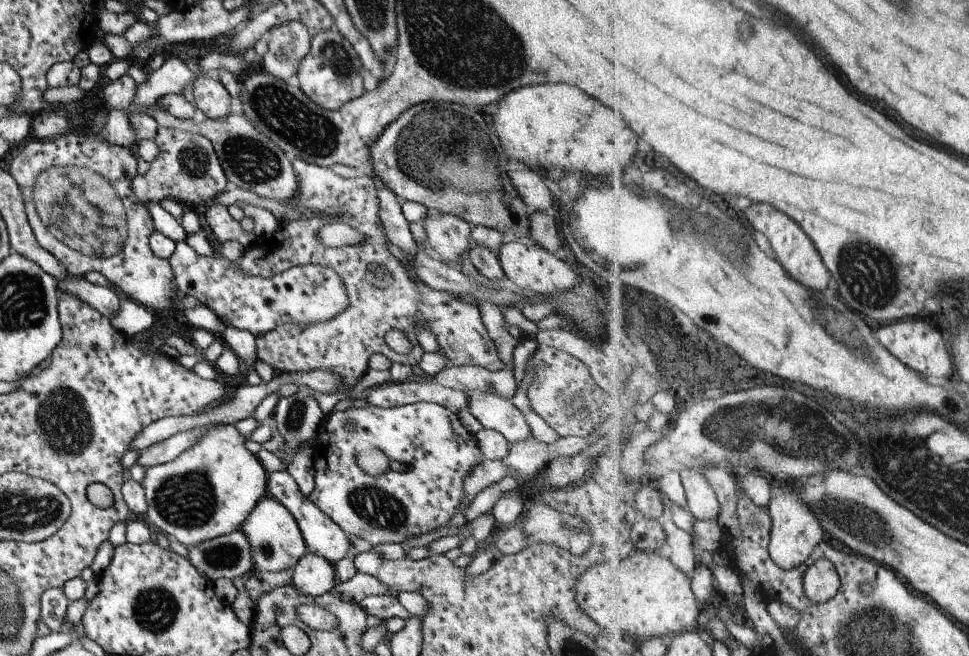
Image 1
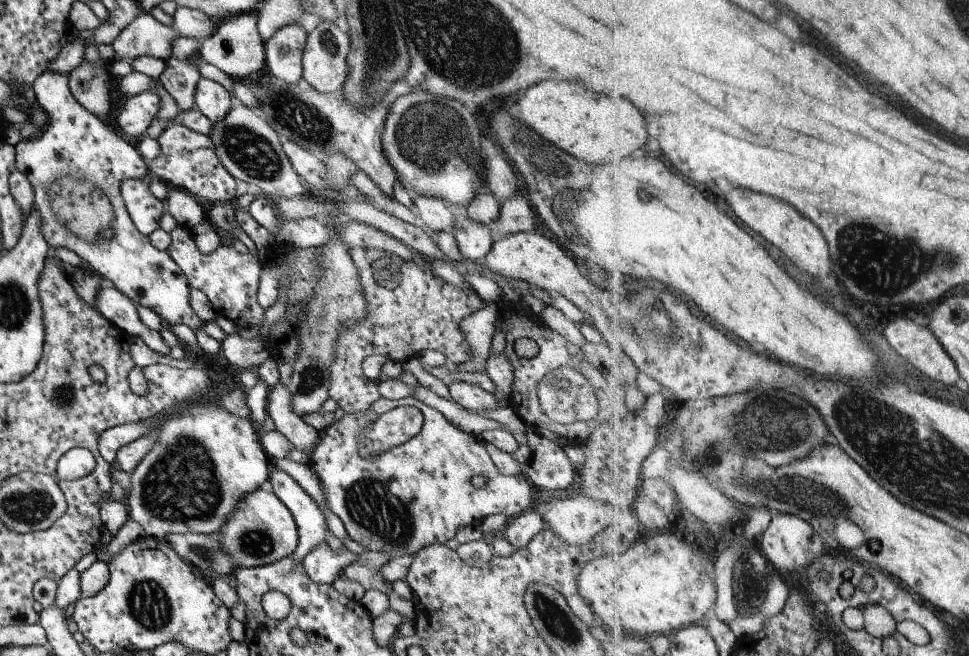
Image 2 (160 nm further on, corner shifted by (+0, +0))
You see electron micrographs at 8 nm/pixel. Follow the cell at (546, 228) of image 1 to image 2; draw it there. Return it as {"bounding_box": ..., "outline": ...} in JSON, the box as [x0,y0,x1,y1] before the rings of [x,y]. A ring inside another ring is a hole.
{"bounding_box":[490,193,534,234],"outline":[[[515,193],[513,196],[504,199],[502,203],[500,203],[500,207],[498,210],[497,218],[492,222],[490,228],[497,228],[497,232],[501,232],[501,234],[515,234],[518,232],[527,232],[534,229],[534,210],[529,208],[530,202],[527,200],[524,194]]]}

